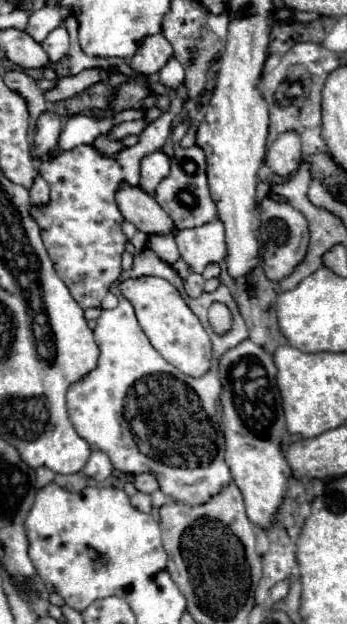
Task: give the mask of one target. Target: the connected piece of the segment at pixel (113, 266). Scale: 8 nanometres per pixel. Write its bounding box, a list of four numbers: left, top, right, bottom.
[30,86,186,310]

